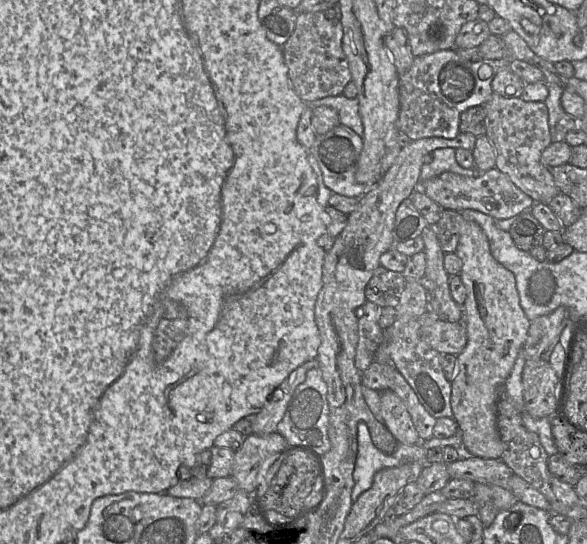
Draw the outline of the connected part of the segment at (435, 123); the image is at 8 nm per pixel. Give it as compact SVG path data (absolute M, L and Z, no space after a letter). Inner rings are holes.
M455 48L415 57L409 70L399 77L398 130L411 141L427 137L454 139L460 133L461 113L471 107L484 106L493 93L494 75L510 66L511 61L505 57L470 62L462 59ZM486 64L492 68L492 76L482 80L479 69Z

